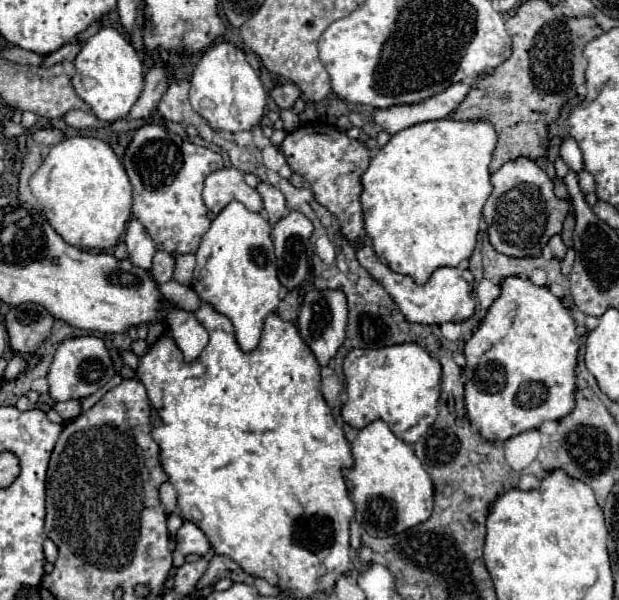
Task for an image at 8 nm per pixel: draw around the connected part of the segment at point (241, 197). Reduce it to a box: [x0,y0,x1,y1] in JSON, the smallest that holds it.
[203,167,263,215]

